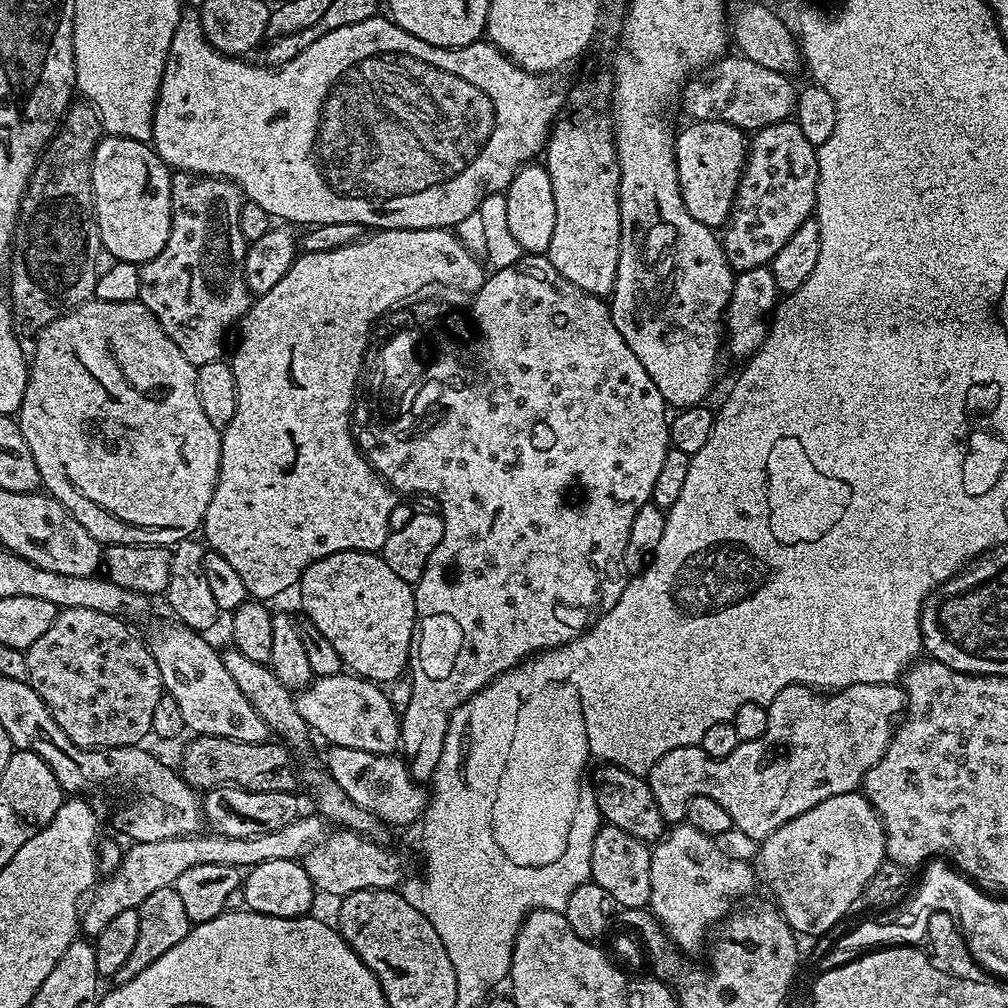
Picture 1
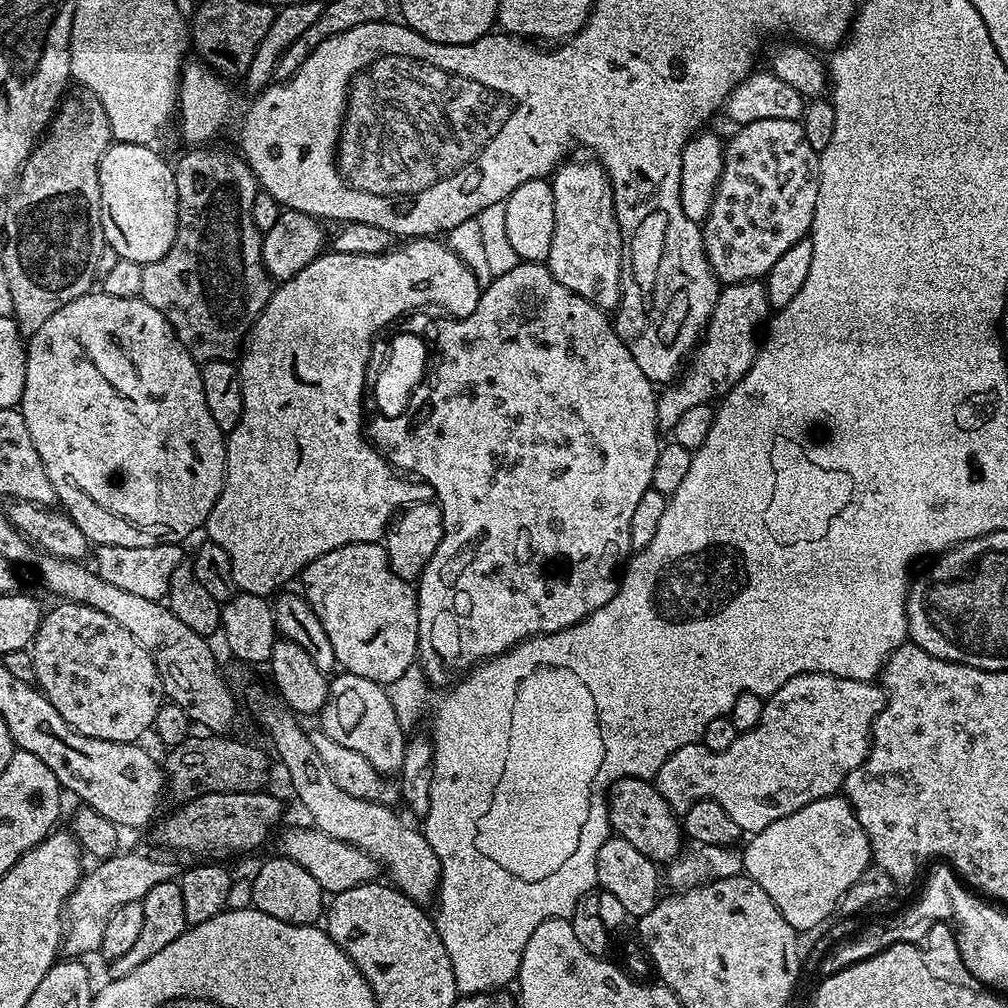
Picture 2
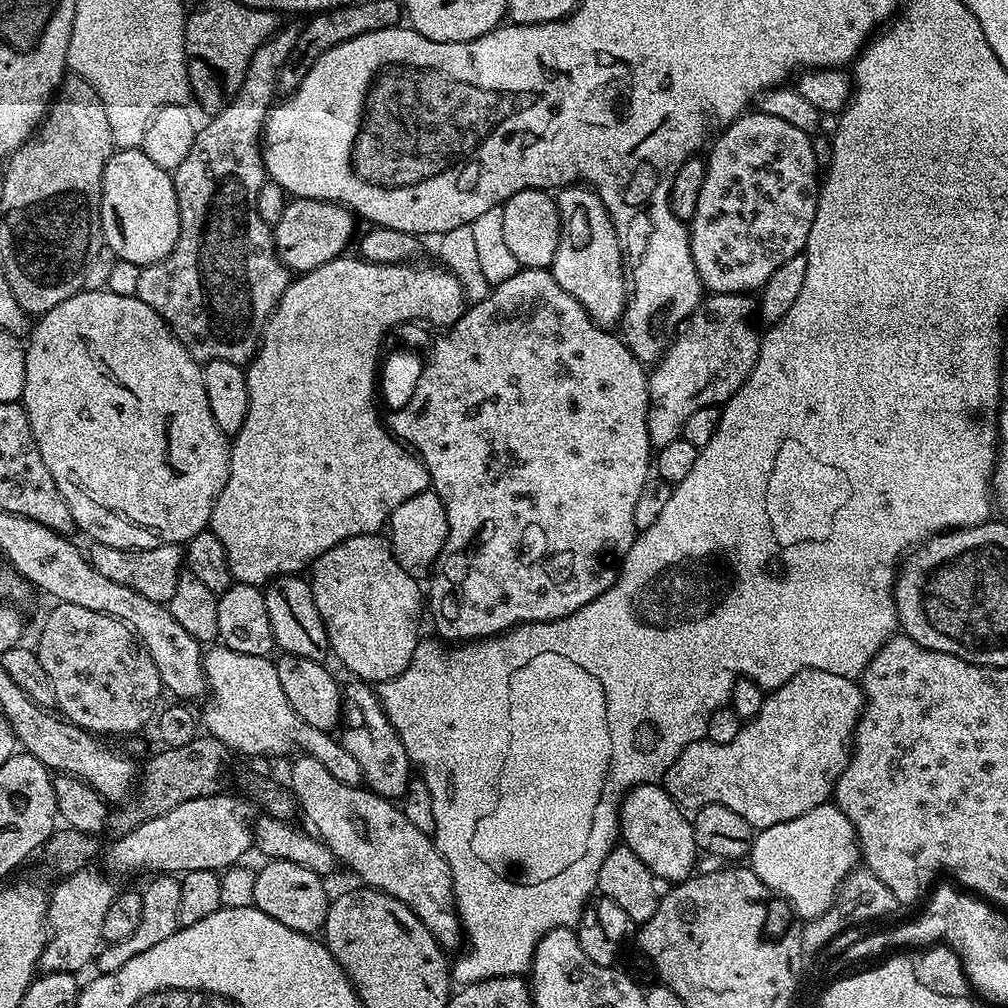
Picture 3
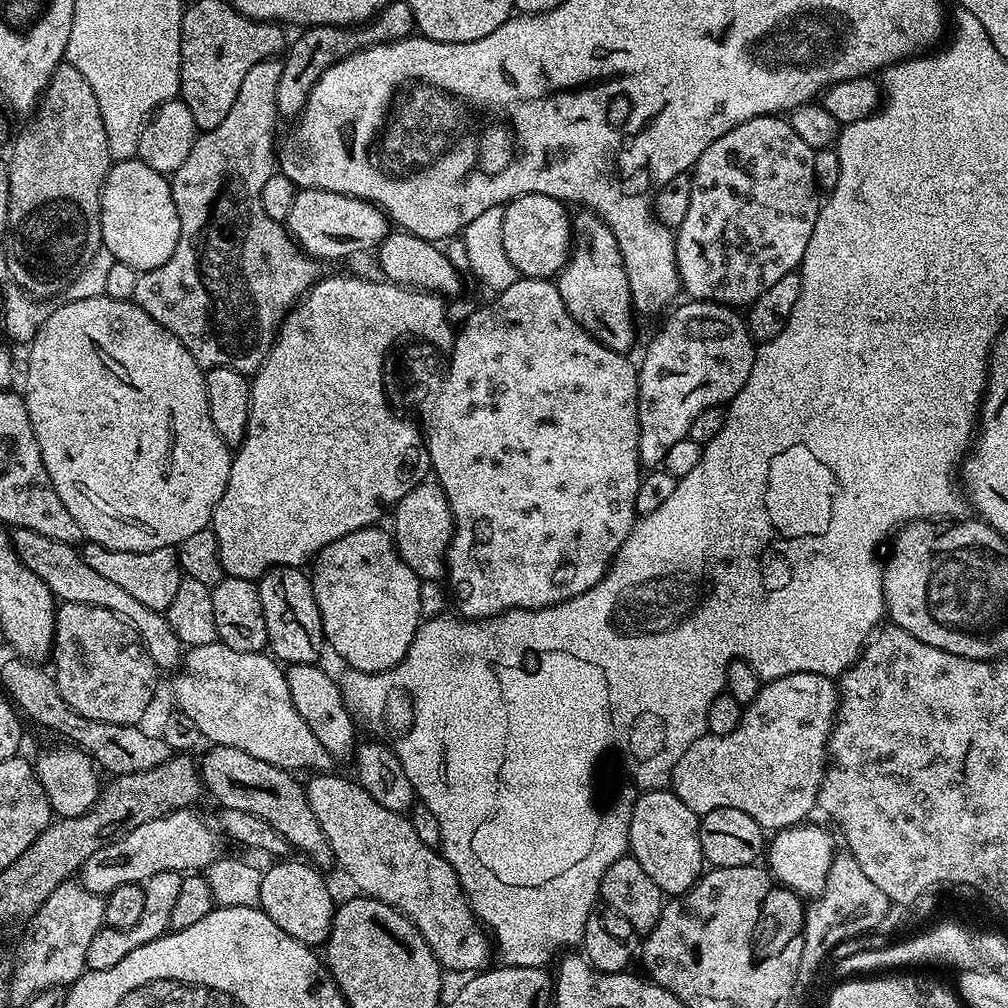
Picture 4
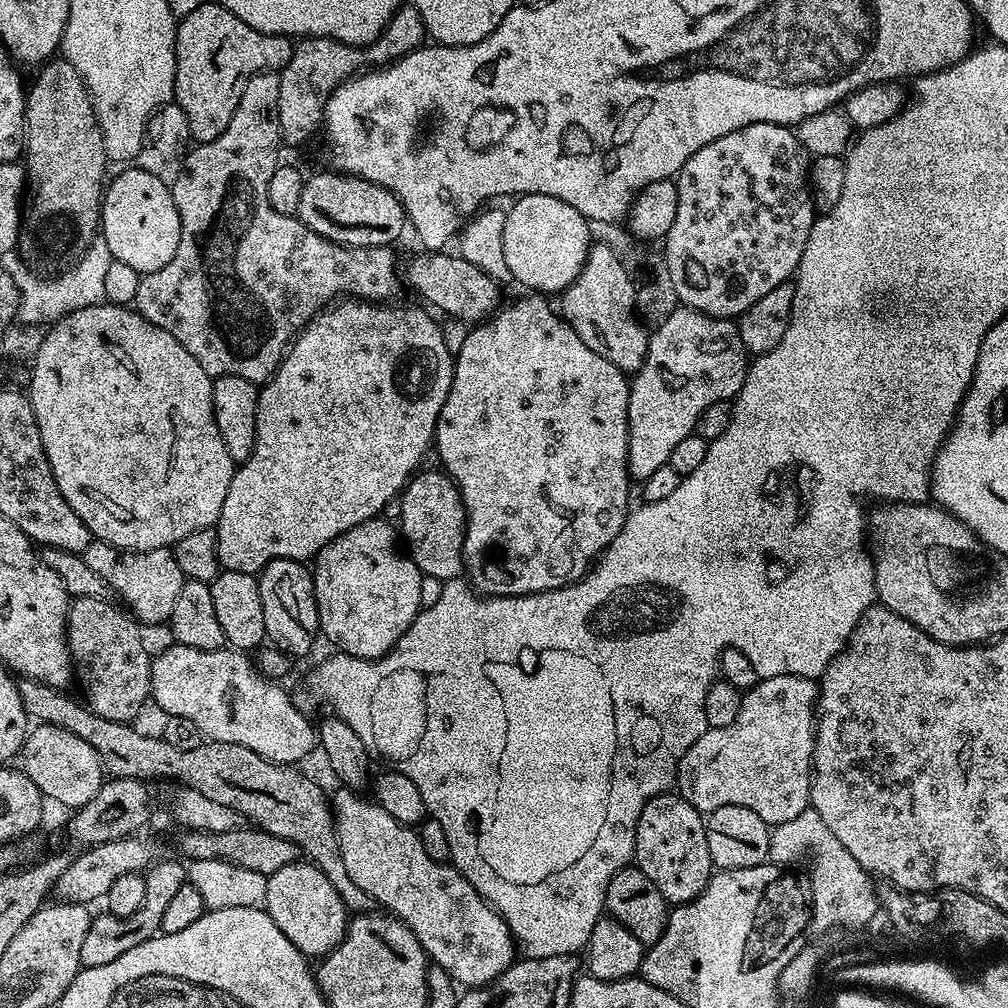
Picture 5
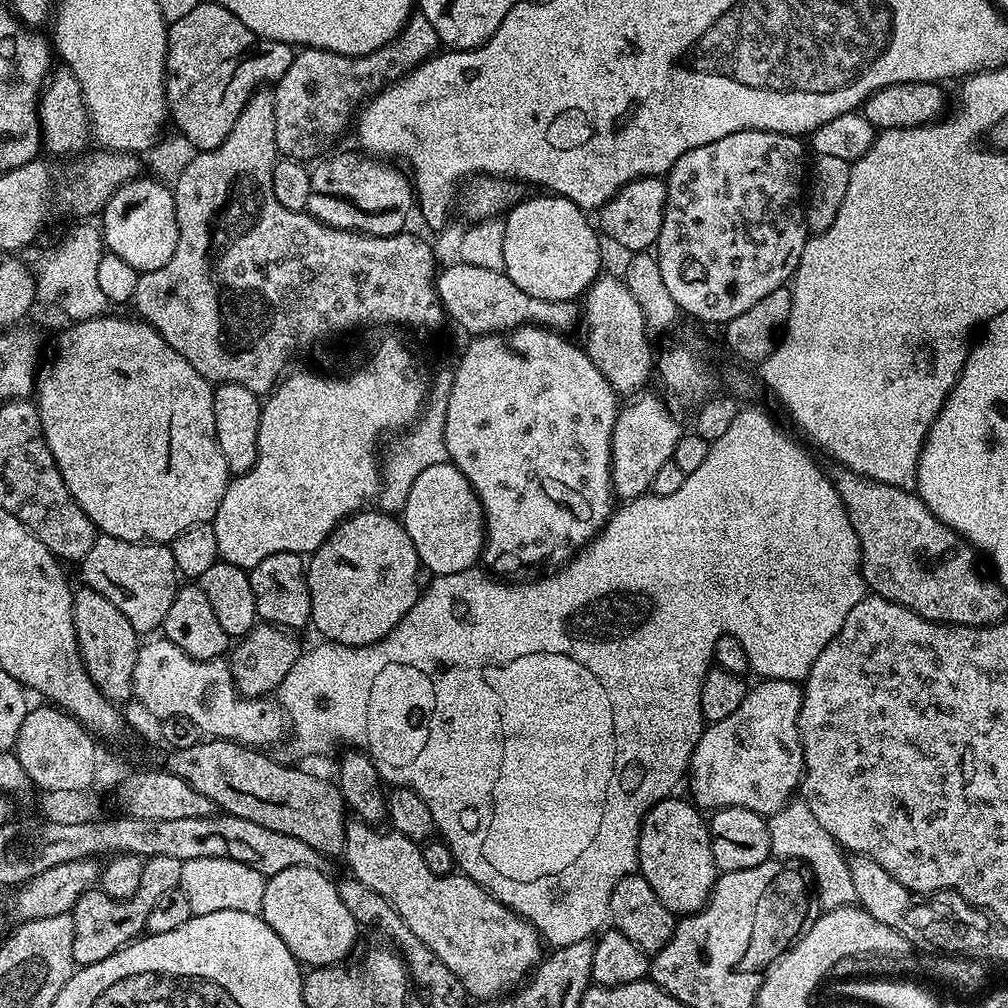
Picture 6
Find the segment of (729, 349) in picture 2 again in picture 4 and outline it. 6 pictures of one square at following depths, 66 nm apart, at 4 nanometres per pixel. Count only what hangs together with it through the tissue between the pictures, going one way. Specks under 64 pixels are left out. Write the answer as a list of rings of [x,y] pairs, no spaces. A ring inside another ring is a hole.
[[[689,299],[687,303],[677,303],[667,313],[667,316],[669,315],[668,321],[657,330],[656,337],[649,342],[648,349],[644,352],[644,361],[639,361],[638,364],[638,398],[636,399],[638,402],[638,454],[640,455],[641,465],[644,466],[663,465],[666,454],[670,451],[670,446],[674,446],[674,442],[682,442],[688,439],[690,422],[694,422],[694,418],[698,418],[698,414],[702,414],[702,410],[719,408],[727,405],[729,400],[733,400],[738,394],[738,390],[742,390],[742,386],[746,386],[746,378],[750,378],[750,370],[756,361],[757,345],[754,343],[751,334],[748,333],[748,321],[741,313],[740,316],[736,313],[739,311],[733,305],[715,304],[712,300],[694,299]]]

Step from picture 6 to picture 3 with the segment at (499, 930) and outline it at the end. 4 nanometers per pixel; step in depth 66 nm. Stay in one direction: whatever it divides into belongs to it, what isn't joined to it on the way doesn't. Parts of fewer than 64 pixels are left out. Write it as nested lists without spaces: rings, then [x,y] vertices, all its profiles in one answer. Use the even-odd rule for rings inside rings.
[[[300,754],[292,762],[290,791],[299,811],[302,816],[304,812],[305,818],[312,823],[311,831],[323,840],[337,861],[360,876],[361,885],[376,888],[410,906],[422,926],[434,934],[441,948],[459,949],[462,929],[456,912],[452,875],[433,837],[416,829],[399,803],[369,792],[367,787],[338,782],[318,758]]]

